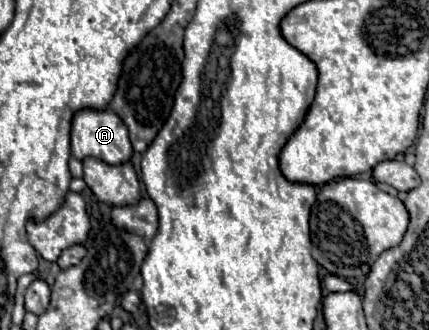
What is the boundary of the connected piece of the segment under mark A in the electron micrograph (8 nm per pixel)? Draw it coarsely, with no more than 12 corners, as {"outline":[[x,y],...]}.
{"outline":[[81,110],[73,118],[71,154],[117,166],[133,148],[123,120]]}

